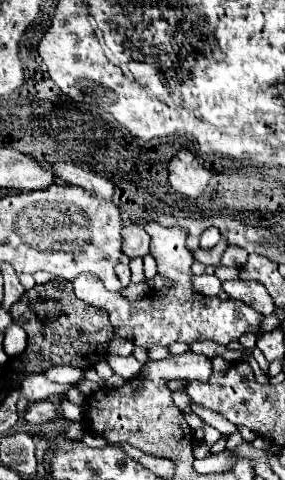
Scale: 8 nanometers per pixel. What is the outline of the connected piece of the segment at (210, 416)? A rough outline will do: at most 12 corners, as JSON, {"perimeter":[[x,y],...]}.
{"perimeter":[[199,408],[193,410],[209,426],[217,428],[223,436],[237,432],[237,426],[227,422],[221,414]]}

